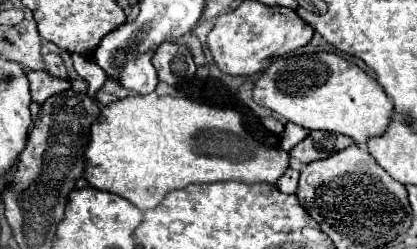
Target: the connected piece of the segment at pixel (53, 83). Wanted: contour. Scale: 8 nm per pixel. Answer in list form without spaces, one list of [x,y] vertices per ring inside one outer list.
[[[26,71],[26,77],[30,81],[30,95],[32,101],[36,103],[44,103],[50,95],[62,93],[66,89],[70,89],[70,81],[64,81],[60,77],[52,77],[46,71]]]

